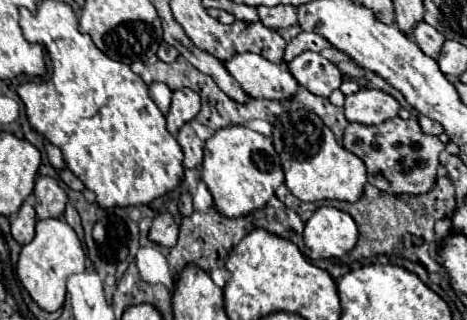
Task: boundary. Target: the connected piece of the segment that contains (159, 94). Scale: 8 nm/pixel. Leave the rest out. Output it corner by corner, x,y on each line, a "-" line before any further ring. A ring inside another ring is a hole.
151,83
151,85
149,85
149,95
151,95
151,99
155,101
155,105
157,105
163,113
167,113
167,107
171,105
171,95
173,95
173,91
171,91
165,83

